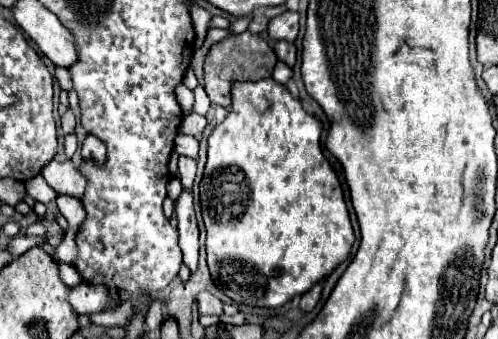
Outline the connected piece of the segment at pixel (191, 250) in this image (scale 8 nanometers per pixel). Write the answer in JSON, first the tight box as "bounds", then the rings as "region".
{"bounds":[176,189,198,273],"region":[[[184,189],[176,199],[176,219],[178,219],[180,249],[184,253],[184,263],[194,273],[198,265],[198,225],[194,213],[194,197],[190,189]]]}

